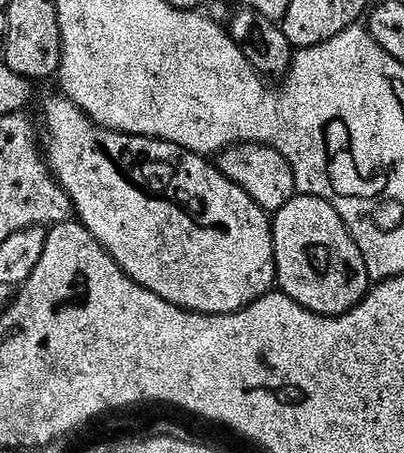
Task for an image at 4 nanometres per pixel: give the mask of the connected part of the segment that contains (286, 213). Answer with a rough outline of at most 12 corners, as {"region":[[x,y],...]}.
{"region":[[297,193],[272,219],[276,282],[316,315],[370,290],[326,201]]}

